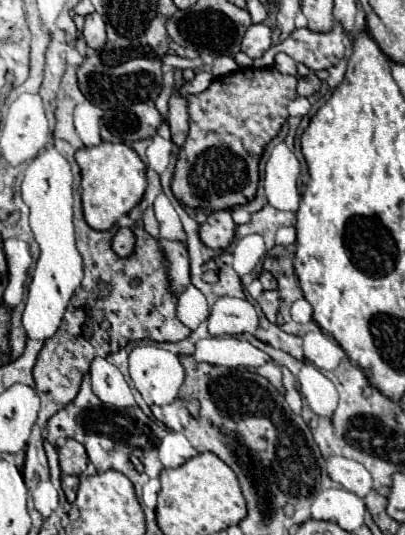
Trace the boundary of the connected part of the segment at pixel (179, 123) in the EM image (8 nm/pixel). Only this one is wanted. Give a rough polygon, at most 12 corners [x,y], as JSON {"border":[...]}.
{"border":[[185,98],[169,100],[171,140],[181,148],[189,134]]}

